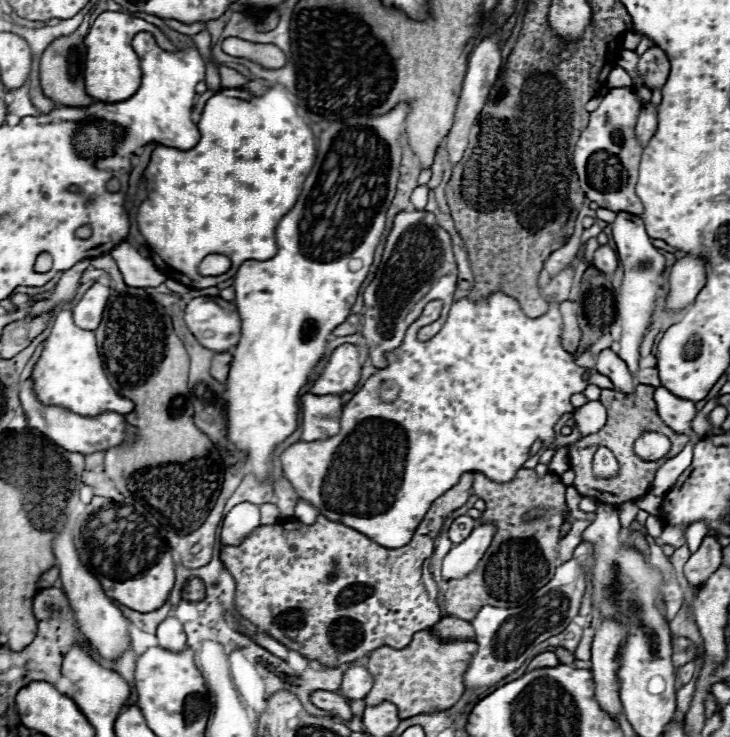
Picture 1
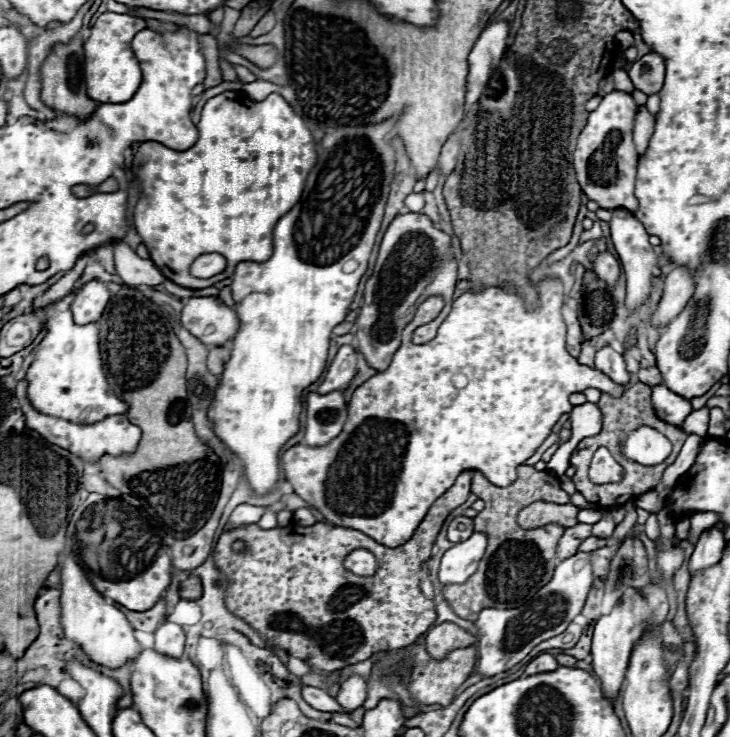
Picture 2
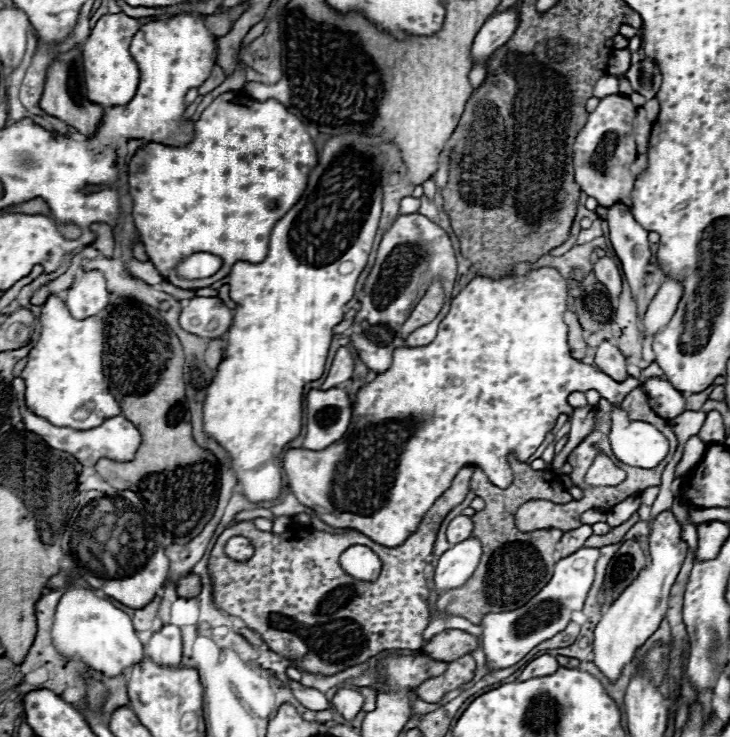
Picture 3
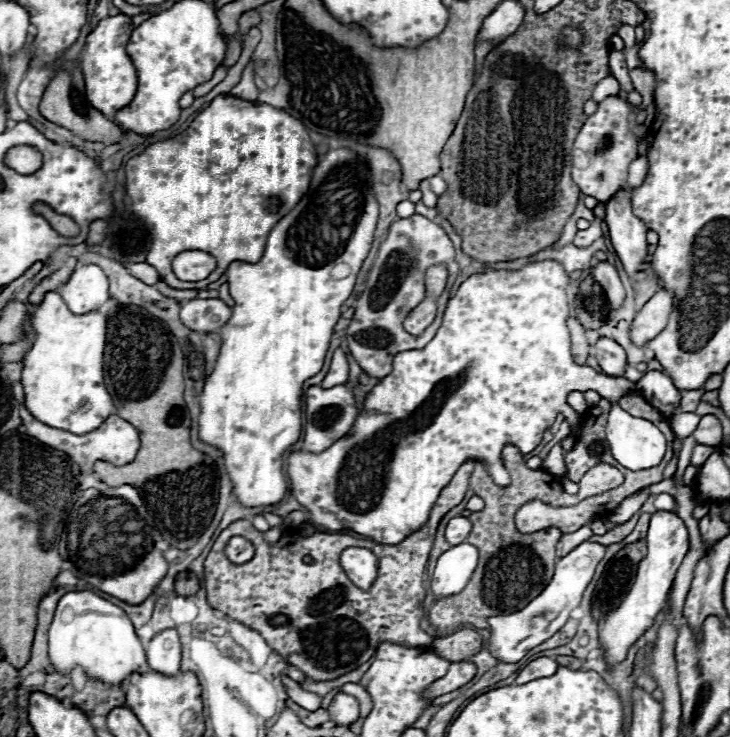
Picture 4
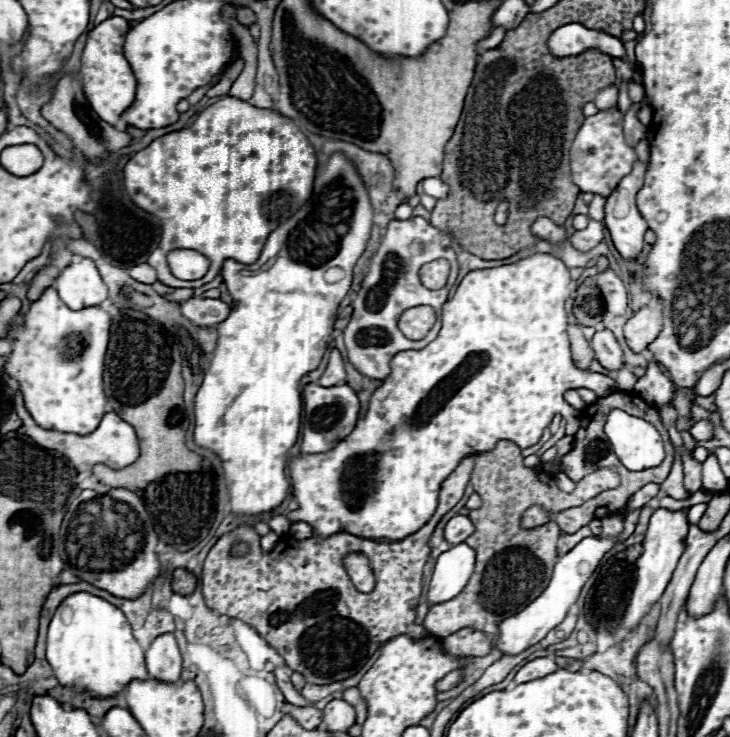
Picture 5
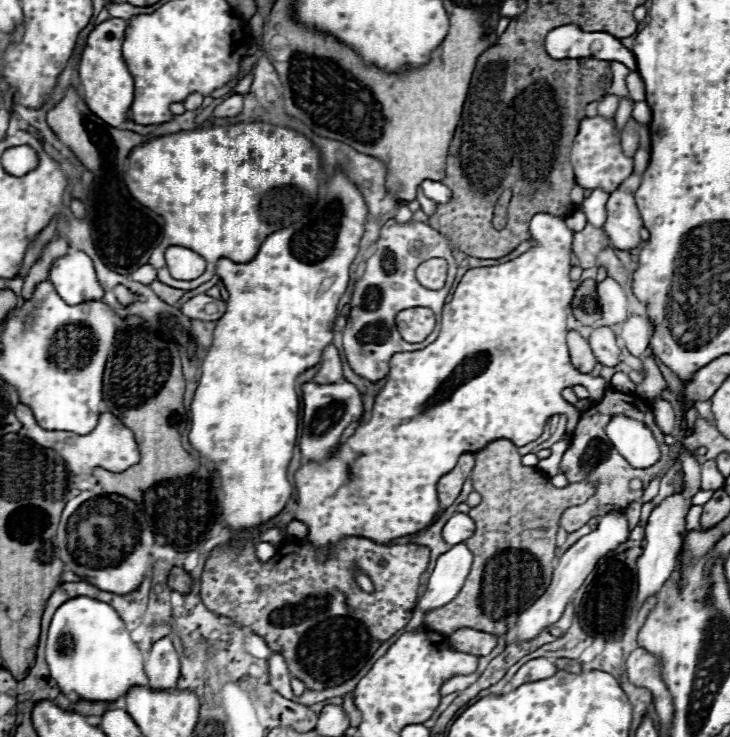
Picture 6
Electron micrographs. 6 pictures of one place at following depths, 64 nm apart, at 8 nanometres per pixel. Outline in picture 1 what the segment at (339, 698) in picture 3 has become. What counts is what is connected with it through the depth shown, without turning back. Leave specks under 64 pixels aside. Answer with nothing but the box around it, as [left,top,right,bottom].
[340,662,372,700]

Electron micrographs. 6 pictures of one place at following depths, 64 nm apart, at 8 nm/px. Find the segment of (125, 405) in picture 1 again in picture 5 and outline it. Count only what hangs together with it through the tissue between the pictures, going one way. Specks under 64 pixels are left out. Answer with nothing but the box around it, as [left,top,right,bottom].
[4,286,112,434]

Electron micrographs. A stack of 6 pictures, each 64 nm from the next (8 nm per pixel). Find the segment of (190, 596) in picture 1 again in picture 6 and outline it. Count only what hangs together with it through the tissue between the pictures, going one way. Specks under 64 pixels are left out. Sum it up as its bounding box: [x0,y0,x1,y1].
[168,568,192,594]

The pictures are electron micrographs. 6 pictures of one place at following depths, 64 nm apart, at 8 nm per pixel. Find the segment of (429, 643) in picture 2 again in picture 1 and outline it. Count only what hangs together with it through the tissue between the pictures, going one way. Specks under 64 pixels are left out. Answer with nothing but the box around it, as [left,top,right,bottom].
[430,616,476,640]

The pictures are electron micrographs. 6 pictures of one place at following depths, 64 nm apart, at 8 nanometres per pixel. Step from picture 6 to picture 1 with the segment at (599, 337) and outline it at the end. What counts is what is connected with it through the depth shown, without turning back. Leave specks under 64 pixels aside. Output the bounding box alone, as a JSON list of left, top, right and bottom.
[596,348,634,394]

